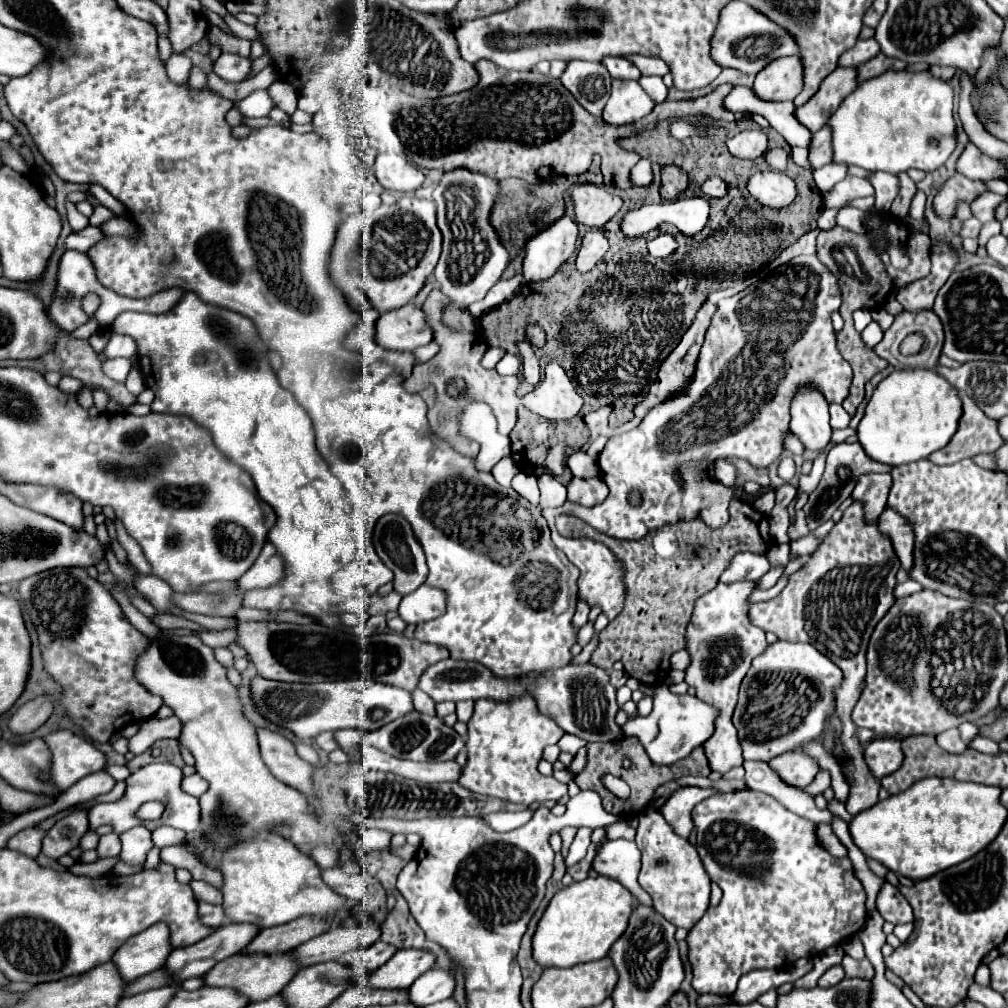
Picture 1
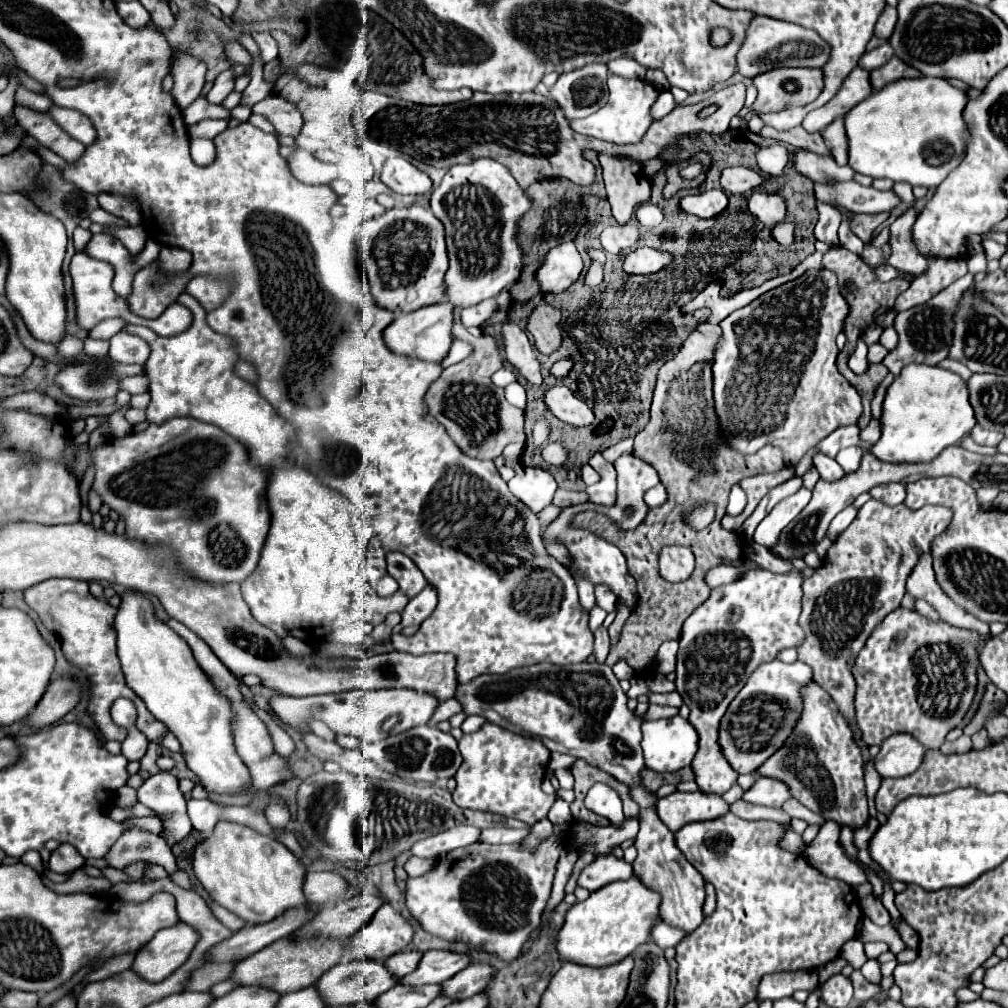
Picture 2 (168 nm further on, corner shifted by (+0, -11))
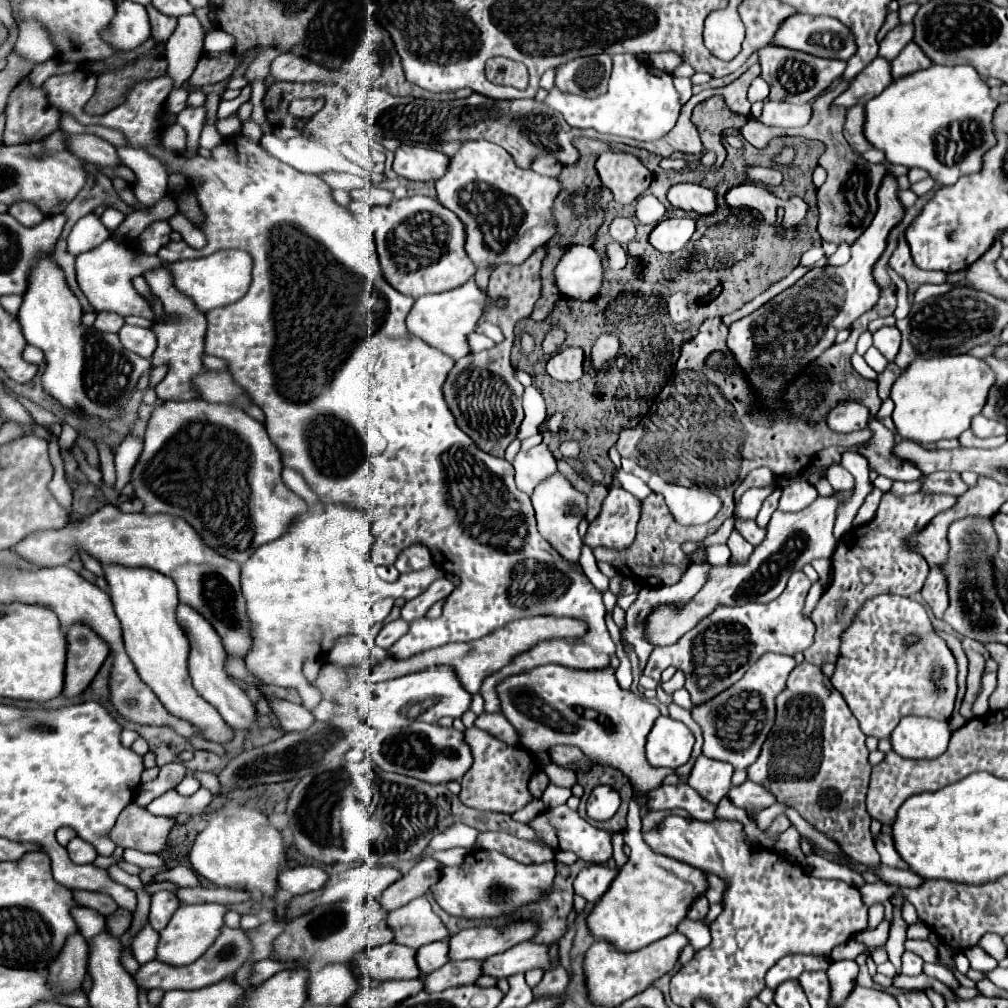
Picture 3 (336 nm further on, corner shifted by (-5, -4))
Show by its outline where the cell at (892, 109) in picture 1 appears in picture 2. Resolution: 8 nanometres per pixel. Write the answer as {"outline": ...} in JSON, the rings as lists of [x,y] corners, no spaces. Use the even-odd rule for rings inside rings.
{"outline":[[[915,77],[897,79],[883,89],[873,91],[867,99],[857,103],[845,115],[845,131],[849,139],[849,167],[855,173],[873,179],[891,179],[893,183],[909,183],[921,187],[937,187],[961,163],[967,147],[967,127],[963,121],[963,107],[967,103],[965,91],[949,85],[941,77]]]}

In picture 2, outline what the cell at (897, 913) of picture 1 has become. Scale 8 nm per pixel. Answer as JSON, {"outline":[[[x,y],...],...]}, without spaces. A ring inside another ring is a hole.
{"outline":[[[899,919],[897,923],[895,923],[895,929],[897,929],[897,933],[901,935],[901,939],[903,939],[903,943],[907,945],[907,947],[913,947],[913,949],[917,949],[917,943],[919,943],[919,935],[917,935],[917,931],[905,921],[905,919]]]}

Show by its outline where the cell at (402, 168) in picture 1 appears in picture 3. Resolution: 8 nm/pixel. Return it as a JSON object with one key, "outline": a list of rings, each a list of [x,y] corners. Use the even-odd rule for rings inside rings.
{"outline":[[[402,144],[396,150],[394,170],[408,180],[438,180],[446,174],[450,158],[438,150]]]}

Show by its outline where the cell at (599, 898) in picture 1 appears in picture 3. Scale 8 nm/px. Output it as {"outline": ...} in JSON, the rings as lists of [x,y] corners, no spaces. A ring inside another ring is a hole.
{"outline":[[[633,795],[628,807],[628,826],[624,830],[624,842],[632,848],[628,862],[618,870],[618,876],[598,900],[592,914],[588,916],[588,926],[596,938],[612,942],[622,952],[640,950],[672,932],[686,918],[690,906],[706,894],[708,880],[706,874],[690,864],[682,864],[668,856],[658,856],[642,844],[642,808]]]}

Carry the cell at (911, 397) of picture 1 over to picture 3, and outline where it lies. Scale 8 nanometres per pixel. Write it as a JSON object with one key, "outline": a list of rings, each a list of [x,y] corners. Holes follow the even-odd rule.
{"outline":[[[942,356],[934,360],[914,360],[910,368],[892,386],[892,400],[896,404],[892,420],[896,432],[910,442],[938,442],[942,438],[958,438],[970,428],[976,414],[982,412],[990,388],[996,384],[992,368],[974,356]]]}

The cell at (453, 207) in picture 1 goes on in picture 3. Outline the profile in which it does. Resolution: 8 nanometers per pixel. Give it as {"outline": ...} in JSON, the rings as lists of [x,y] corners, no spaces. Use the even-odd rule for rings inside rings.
{"outline":[[[486,140],[464,142],[458,154],[452,158],[448,172],[436,182],[438,200],[458,214],[458,218],[466,224],[466,252],[480,266],[500,266],[500,264],[520,264],[538,248],[538,244],[546,244],[556,232],[556,220],[552,216],[552,206],[562,190],[558,178],[540,176],[532,170],[518,168],[516,162],[498,146]]]}

